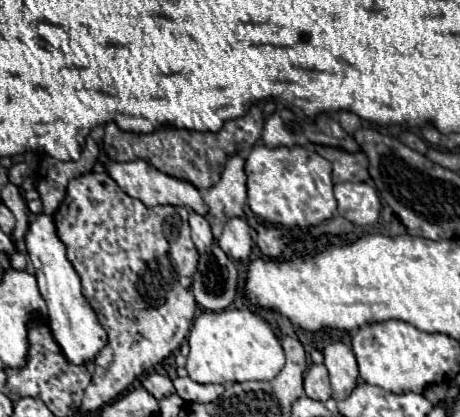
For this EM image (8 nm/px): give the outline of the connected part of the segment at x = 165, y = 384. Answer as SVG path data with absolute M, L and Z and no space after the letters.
M149 375L145 377L145 381L141 383L155 399L163 399L163 397L169 397L175 393L175 387L171 383L169 377L163 377L163 375Z

